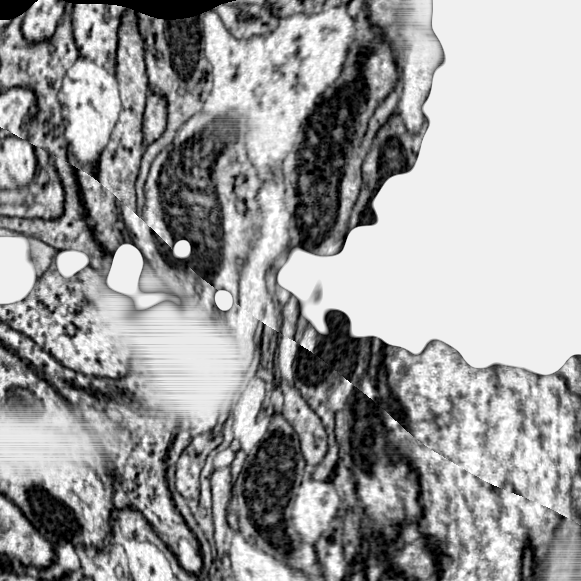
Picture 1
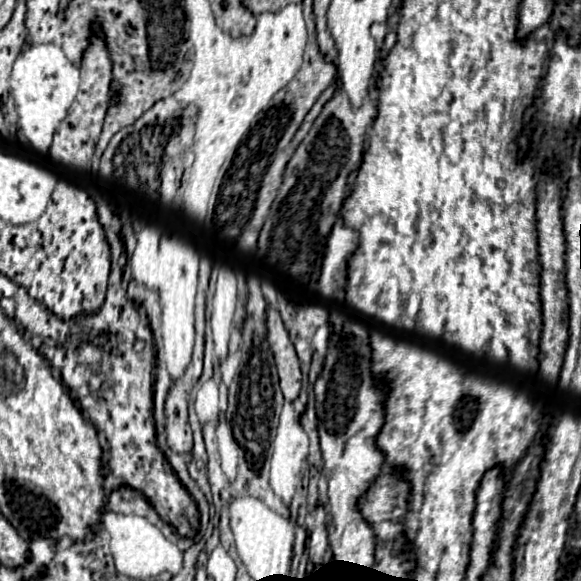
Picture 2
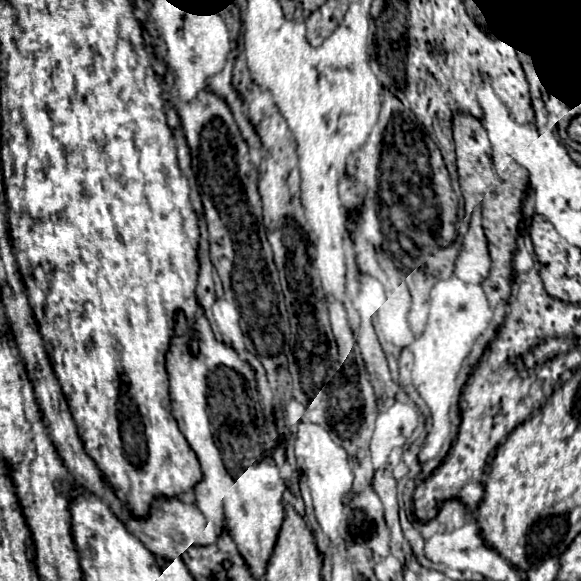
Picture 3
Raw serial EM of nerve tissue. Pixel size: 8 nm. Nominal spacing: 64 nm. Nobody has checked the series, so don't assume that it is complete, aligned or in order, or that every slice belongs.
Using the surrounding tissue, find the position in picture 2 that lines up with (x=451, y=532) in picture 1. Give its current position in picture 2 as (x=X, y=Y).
(x=404, y=479)

